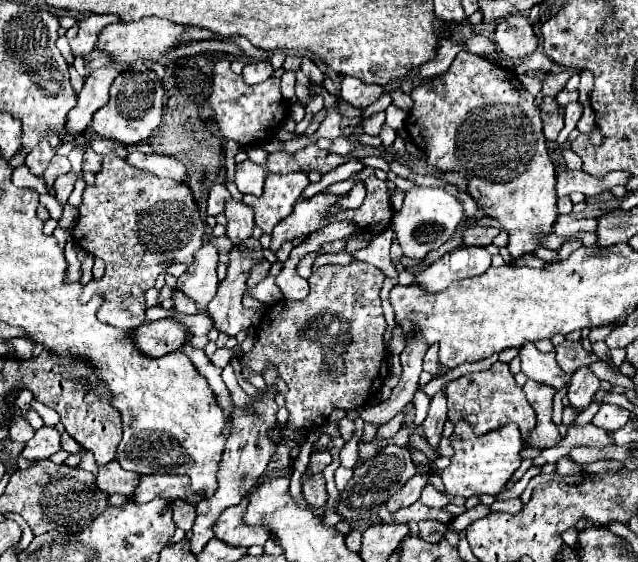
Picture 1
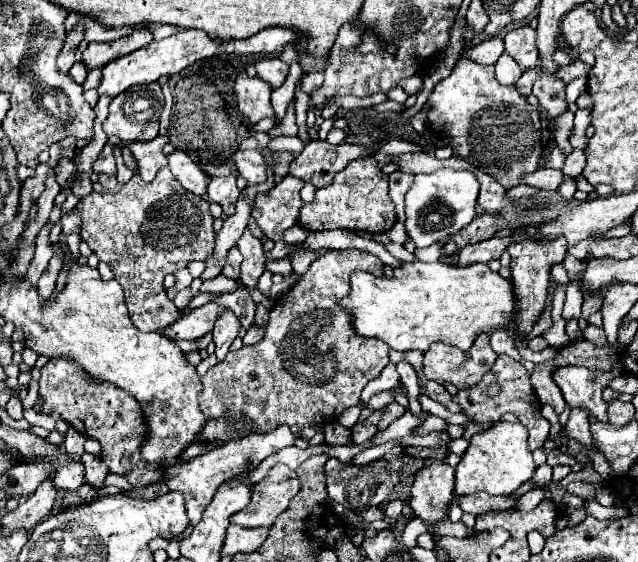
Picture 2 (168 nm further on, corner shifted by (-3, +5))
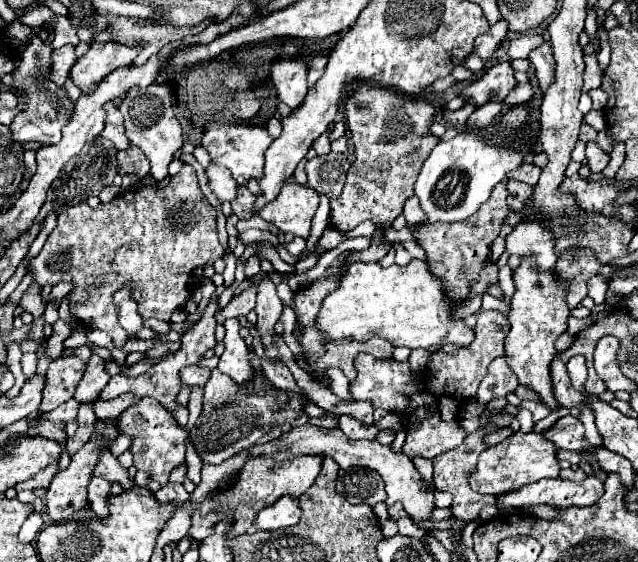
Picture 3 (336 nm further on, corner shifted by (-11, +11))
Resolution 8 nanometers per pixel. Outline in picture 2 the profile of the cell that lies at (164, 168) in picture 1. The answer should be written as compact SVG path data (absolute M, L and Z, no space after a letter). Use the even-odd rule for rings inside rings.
M173 152L169 156L169 168L185 190L197 196L203 196L207 192L209 176L185 152Z

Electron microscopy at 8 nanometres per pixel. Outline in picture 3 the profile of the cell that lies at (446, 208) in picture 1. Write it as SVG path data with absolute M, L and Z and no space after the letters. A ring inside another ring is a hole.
M459 132L455 138L439 142L423 162L415 182L415 196L419 198L427 222L459 222L471 218L479 206L487 202L505 174L525 160L527 148L527 140L515 148L499 148L491 144L483 132Z

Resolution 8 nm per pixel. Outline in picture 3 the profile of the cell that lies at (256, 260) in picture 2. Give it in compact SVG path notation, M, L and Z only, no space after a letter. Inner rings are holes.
M265 274L259 284L259 294L257 294L257 306L255 306L255 312L257 312L257 330L261 334L261 340L263 340L263 346L267 348L267 358L269 360L279 360L279 354L277 350L273 350L273 344L271 344L271 336L273 336L273 326L275 322L279 320L281 316L281 310L283 310L283 302L281 298L277 296L275 292L275 284L271 280L269 274Z

